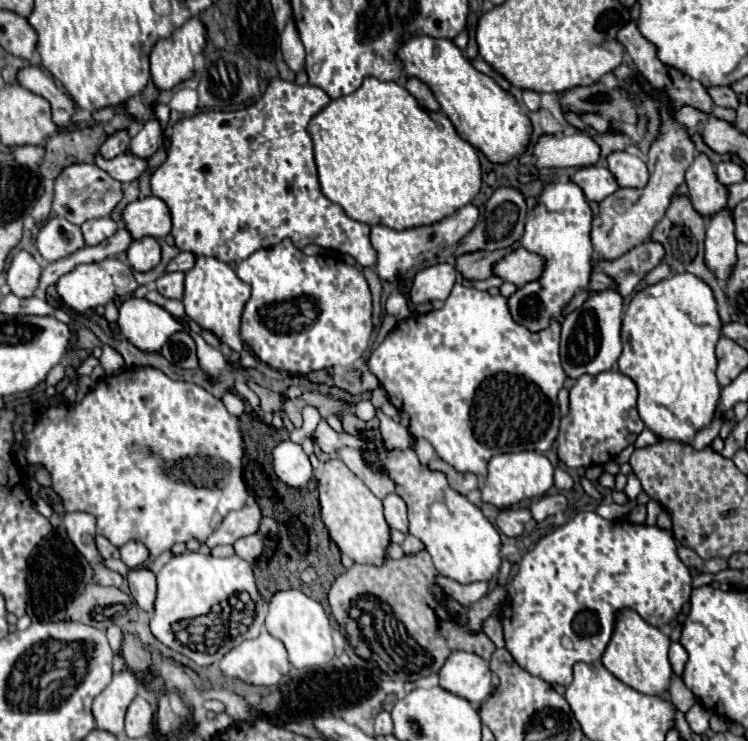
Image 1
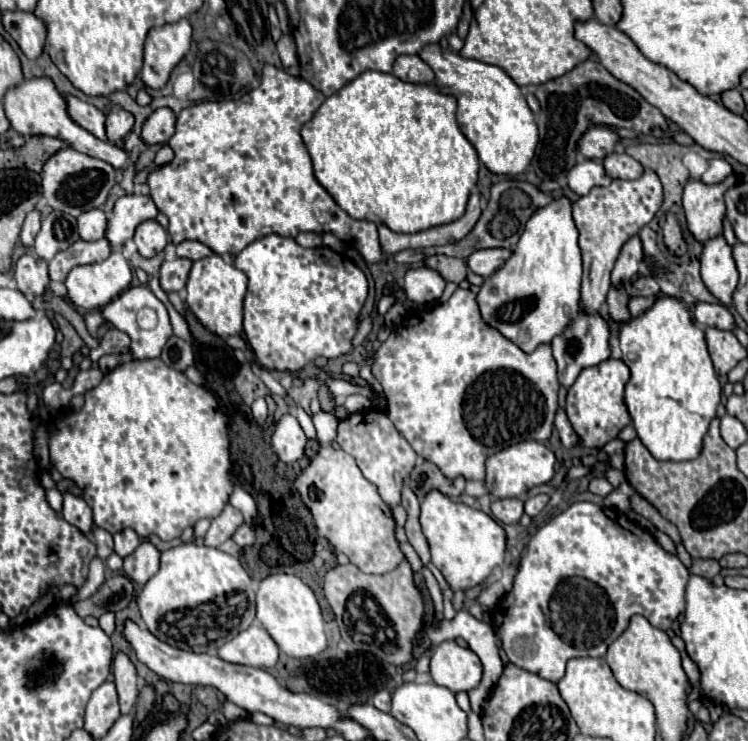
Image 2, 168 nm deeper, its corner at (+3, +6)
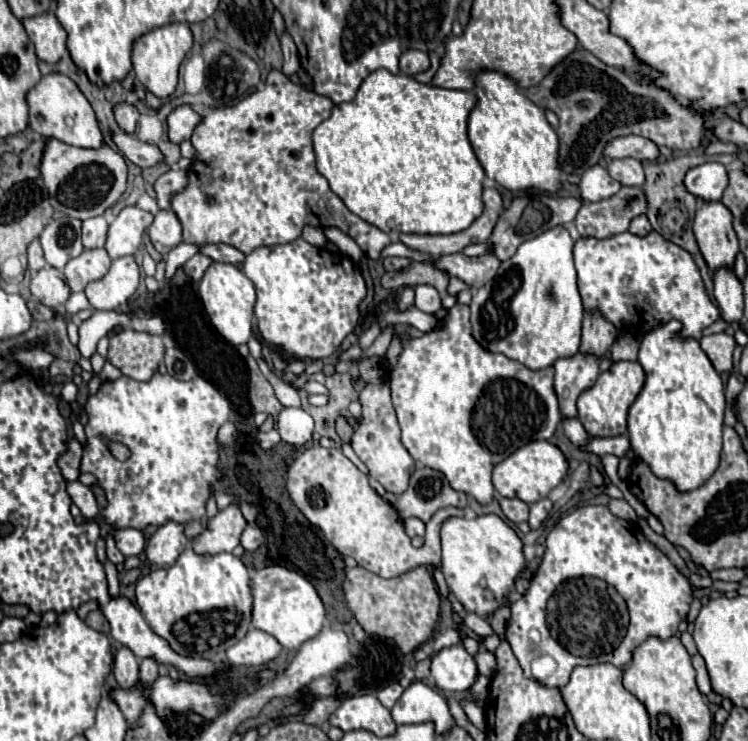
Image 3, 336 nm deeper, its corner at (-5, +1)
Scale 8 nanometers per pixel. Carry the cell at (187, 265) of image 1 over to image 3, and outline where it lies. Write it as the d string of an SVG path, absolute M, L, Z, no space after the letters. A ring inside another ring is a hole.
M207 244L201 250L203 254L207 254L209 258L213 258L215 262L227 262L227 264L241 264L245 260L245 254L229 244Z

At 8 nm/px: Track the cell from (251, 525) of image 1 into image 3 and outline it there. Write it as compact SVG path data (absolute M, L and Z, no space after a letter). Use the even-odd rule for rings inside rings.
M229 504L205 524L205 530L201 530L199 536L191 538L191 548L195 550L195 554L231 552L235 546L239 546L239 538L245 526L247 522L241 510Z

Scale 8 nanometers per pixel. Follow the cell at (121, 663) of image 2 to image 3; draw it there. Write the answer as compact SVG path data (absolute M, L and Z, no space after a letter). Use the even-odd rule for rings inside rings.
M121 646L115 652L113 674L115 674L117 684L123 688L133 688L135 682L139 680L139 660L127 646Z

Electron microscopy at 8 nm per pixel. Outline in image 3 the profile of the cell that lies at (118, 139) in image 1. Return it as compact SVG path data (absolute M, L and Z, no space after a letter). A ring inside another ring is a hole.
M127 102L115 104L113 114L115 114L115 120L121 126L121 130L125 130L127 134L135 132L135 126L137 126L137 120L139 120L139 110L133 104L127 104Z

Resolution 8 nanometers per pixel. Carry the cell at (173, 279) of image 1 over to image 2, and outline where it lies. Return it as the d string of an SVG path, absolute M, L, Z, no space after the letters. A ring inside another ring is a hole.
M189 259L165 261L165 263L161 265L161 271L159 271L159 279L161 279L163 291L165 291L165 293L181 291L181 289L185 287L189 269L191 269L191 261L189 261Z

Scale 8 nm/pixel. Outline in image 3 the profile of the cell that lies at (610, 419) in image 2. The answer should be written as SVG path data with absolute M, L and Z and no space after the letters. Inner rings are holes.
M615 362L611 370L599 374L593 388L585 390L579 396L579 420L593 438L607 438L607 436L621 436L627 432L627 410L635 402L637 394L641 392L645 382L645 372L639 362Z

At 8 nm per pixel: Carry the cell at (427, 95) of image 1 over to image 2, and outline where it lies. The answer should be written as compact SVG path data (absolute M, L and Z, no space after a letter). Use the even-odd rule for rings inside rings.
M401 55L393 65L393 75L401 81L409 81L415 85L431 85L435 75L431 67L419 59L419 55Z

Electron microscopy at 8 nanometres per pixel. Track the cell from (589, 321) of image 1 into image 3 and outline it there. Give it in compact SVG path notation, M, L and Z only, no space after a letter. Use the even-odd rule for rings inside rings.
M577 352L571 358L561 358L555 362L553 388L559 400L559 410L563 418L577 418L577 398L581 392L589 390L599 374L599 358L585 356Z

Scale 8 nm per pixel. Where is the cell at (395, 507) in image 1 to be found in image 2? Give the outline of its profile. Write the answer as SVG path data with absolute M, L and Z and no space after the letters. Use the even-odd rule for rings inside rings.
M363 411L363 413L355 413L343 421L339 421L339 429L337 429L337 443L343 451L347 451L349 455L353 455L353 459L357 461L359 469L363 471L363 475L377 485L381 499L393 509L401 503L401 483L403 479L413 471L415 461L417 461L417 453L413 451L413 447L405 441L405 437L401 437L401 433L397 433L395 425L389 421L389 417L385 413L377 413L377 411Z

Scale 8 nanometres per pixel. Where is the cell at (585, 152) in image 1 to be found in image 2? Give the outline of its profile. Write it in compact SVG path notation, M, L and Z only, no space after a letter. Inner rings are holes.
M591 127L585 131L581 141L577 143L577 149L587 159L603 159L609 153L613 153L613 147L617 143L617 135L603 127Z

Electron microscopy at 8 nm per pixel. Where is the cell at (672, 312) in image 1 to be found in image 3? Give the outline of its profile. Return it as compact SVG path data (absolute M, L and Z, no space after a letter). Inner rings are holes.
M671 320L665 326L645 334L639 348L639 364L645 370L645 386L637 400L629 408L627 416L627 438L635 458L643 460L657 478L669 480L677 490L689 492L705 484L719 466L721 456L721 434L723 434L723 412L725 412L725 386L721 376L715 372L707 354L701 350L697 340L683 340L677 336L681 322Z

